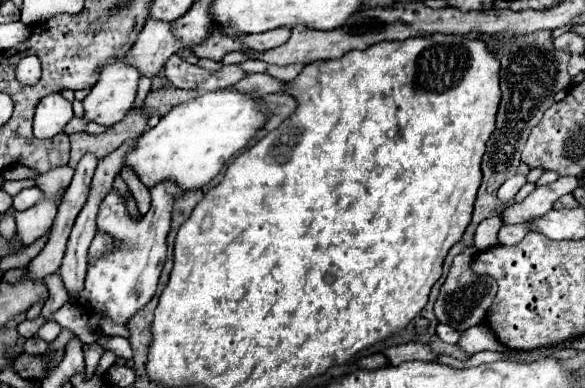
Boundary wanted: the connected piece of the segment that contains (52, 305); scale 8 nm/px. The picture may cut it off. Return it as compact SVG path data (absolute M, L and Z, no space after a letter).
M58 273L48 275L44 281L46 281L48 289L50 289L50 297L48 297L46 303L44 303L40 317L44 317L46 321L52 321L52 315L68 301L68 293L64 293L64 285L62 285Z

